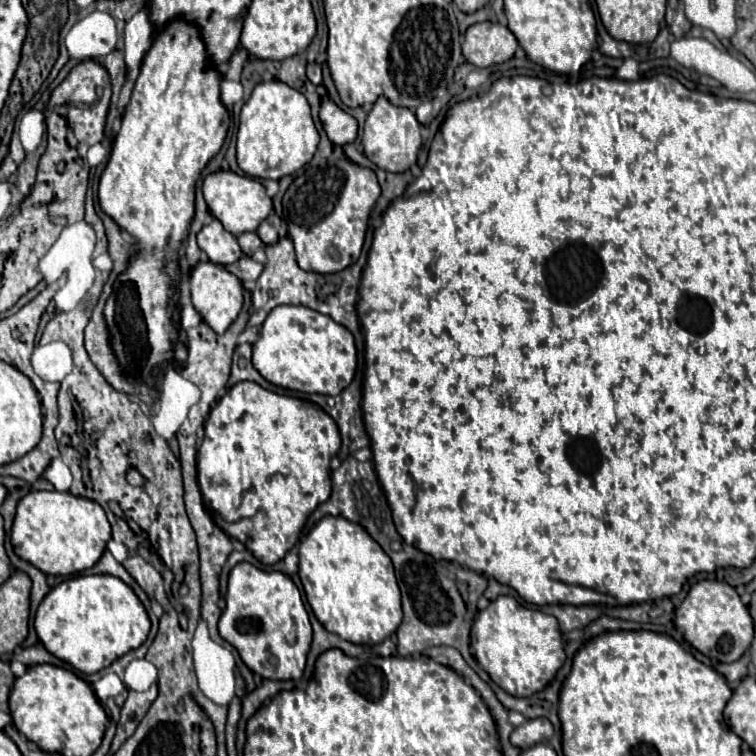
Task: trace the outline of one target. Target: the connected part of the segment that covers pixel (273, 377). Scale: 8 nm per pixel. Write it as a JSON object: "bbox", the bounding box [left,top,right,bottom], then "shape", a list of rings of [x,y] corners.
{"bbox":[253,305,357,395],"shape":[[[279,305],[275,307],[265,323],[261,325],[259,339],[253,343],[253,365],[255,369],[273,385],[303,391],[303,393],[321,393],[321,395],[339,395],[345,387],[349,387],[357,359],[355,359],[355,343],[353,335],[331,317],[317,313],[303,305]]]}

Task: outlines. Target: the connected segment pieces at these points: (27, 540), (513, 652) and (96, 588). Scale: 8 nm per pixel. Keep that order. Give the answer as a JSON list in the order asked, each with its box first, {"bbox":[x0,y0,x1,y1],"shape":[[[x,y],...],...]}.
[{"bbox":[11,491,111,575],"shape":[[[31,491],[19,505],[11,531],[15,553],[45,575],[73,575],[93,567],[111,539],[111,525],[97,501],[59,491]]]},{"bbox":[471,595,565,697],"shape":[[[499,595],[495,601],[489,603],[487,609],[477,613],[471,627],[471,649],[473,649],[473,657],[489,673],[489,677],[513,697],[529,697],[545,689],[565,661],[563,639],[555,617],[541,613],[539,609],[527,609],[509,595]]]},{"bbox":[35,575,149,673],"shape":[[[79,575],[53,587],[41,601],[35,615],[35,631],[45,649],[81,673],[95,673],[131,649],[137,649],[149,635],[149,617],[129,585],[111,575]]]}]

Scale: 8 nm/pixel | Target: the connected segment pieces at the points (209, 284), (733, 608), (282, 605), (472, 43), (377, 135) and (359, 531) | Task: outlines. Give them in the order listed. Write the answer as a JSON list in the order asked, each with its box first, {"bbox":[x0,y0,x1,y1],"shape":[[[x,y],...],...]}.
[{"bbox":[189,261,243,335],"shape":[[[201,261],[201,263],[197,263],[193,275],[189,277],[189,285],[191,285],[191,301],[193,301],[195,309],[199,311],[199,315],[203,317],[203,321],[215,333],[223,335],[243,307],[243,285],[241,285],[241,281],[233,273],[229,273],[223,265],[215,265],[211,261]]]},{"bbox":[675,581,753,661],"shape":[[[697,581],[675,611],[675,627],[687,643],[711,661],[737,661],[753,641],[753,621],[737,591],[723,581]]]},{"bbox":[219,563,313,681],"shape":[[[237,563],[229,573],[225,601],[219,633],[239,651],[243,663],[263,679],[297,681],[305,671],[313,631],[301,593],[291,577],[279,571],[261,571],[251,563]]]},{"bbox":[463,23,519,67],"shape":[[[475,23],[467,29],[463,55],[475,67],[505,63],[519,47],[515,35],[499,23]]]},{"bbox":[361,97,421,173],"shape":[[[379,97],[367,115],[361,143],[367,159],[375,163],[379,169],[403,173],[417,161],[417,153],[421,147],[421,125],[417,123],[415,113],[411,109],[395,107],[385,97]]]},{"bbox":[298,517,403,645],"shape":[[[323,517],[311,529],[307,539],[298,545],[298,556],[298,575],[303,583],[307,601],[315,617],[327,631],[337,633],[341,639],[355,645],[363,645],[363,643],[377,645],[395,633],[395,629],[403,619],[403,611],[401,611],[401,593],[397,587],[393,563],[379,547],[379,543],[375,543],[361,525],[351,523],[343,517]]]}]

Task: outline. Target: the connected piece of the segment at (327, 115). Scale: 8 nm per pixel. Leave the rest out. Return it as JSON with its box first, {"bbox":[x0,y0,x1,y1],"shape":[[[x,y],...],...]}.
{"bbox":[319,101,357,145],"shape":[[[323,101],[319,119],[323,123],[323,129],[331,143],[335,145],[347,145],[353,143],[357,137],[357,119],[343,109],[339,109],[333,101]]]}

